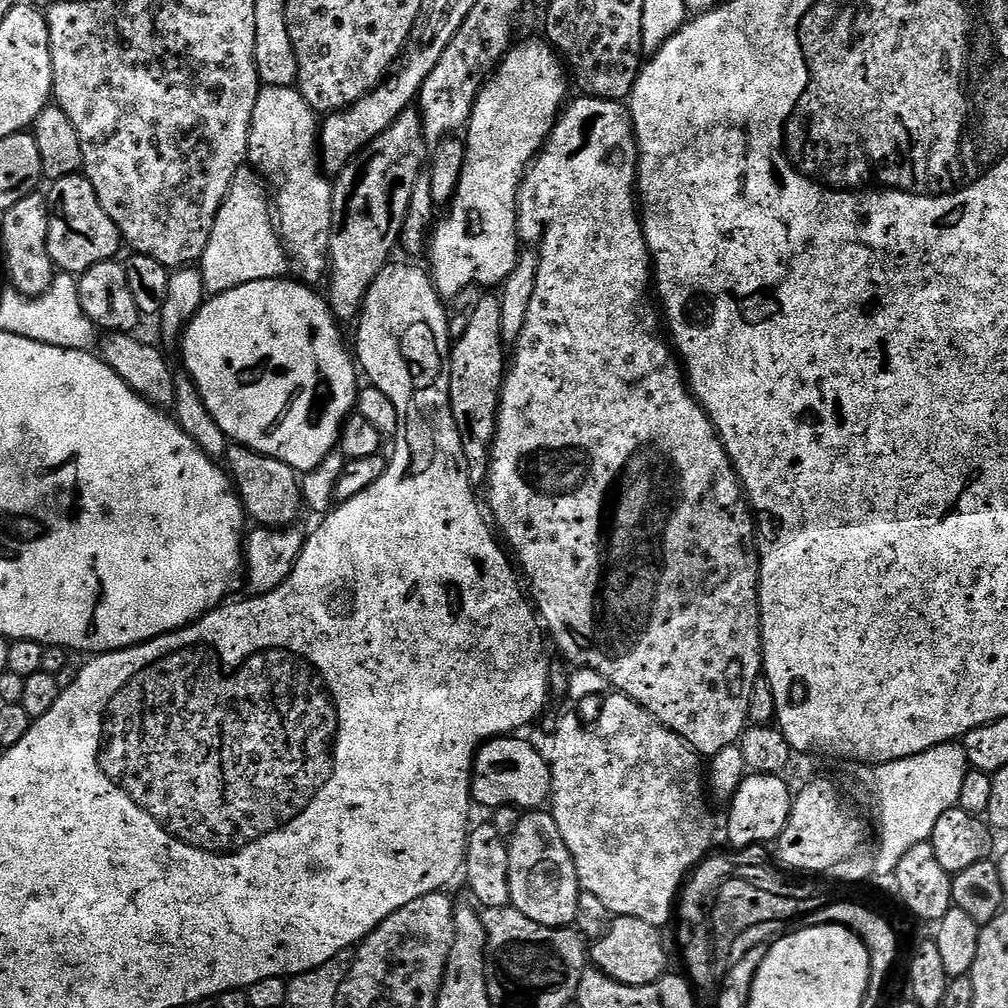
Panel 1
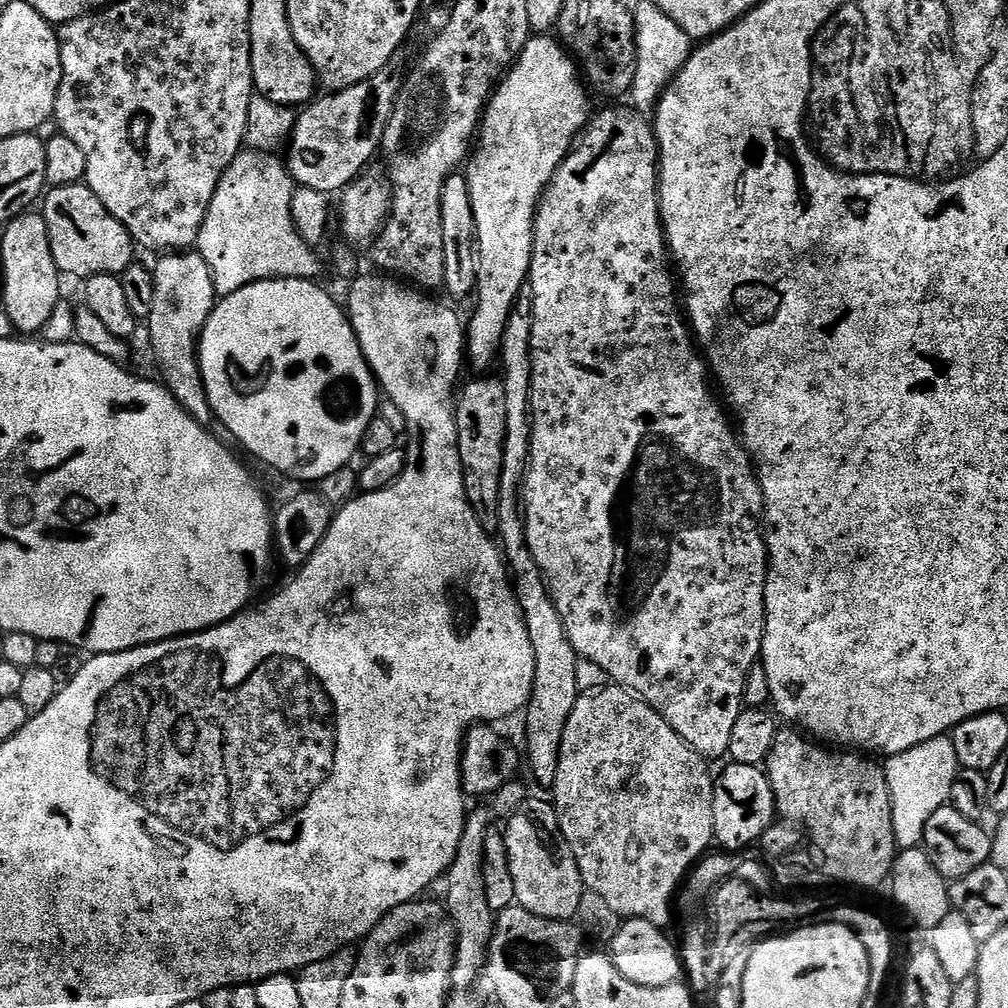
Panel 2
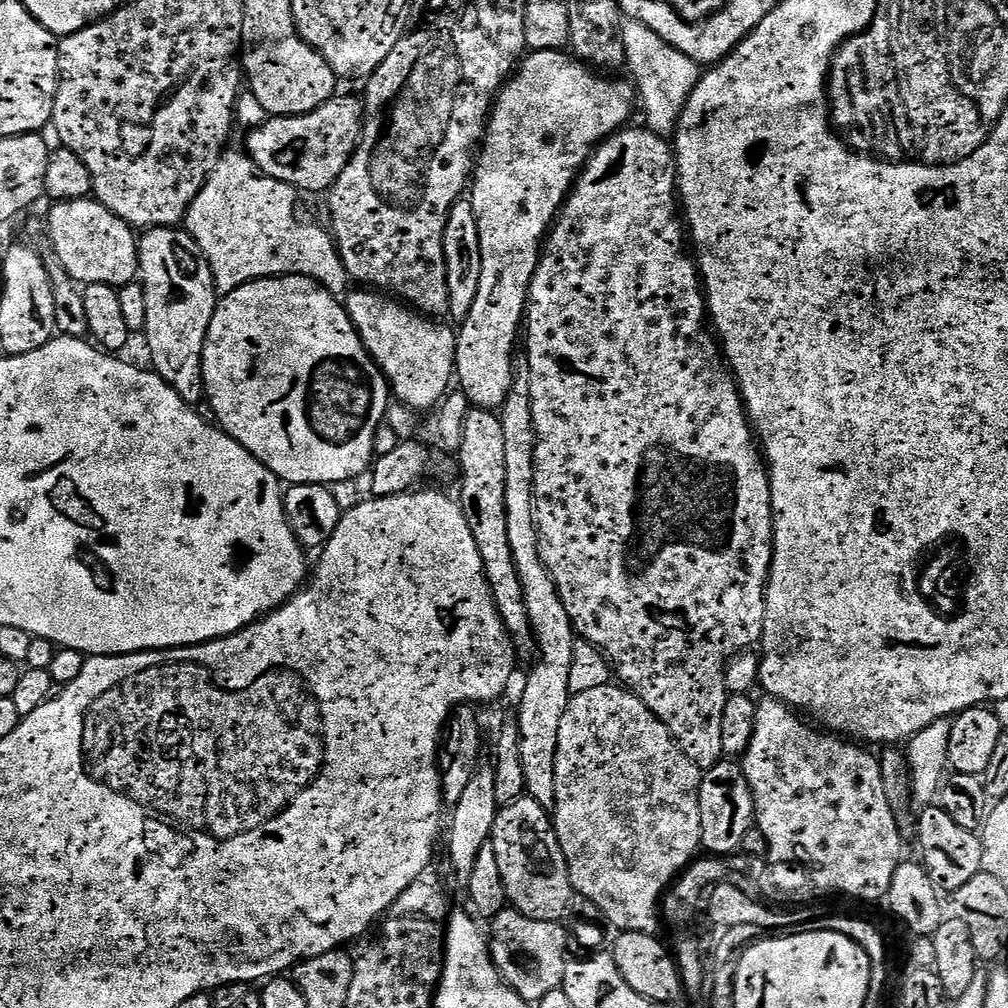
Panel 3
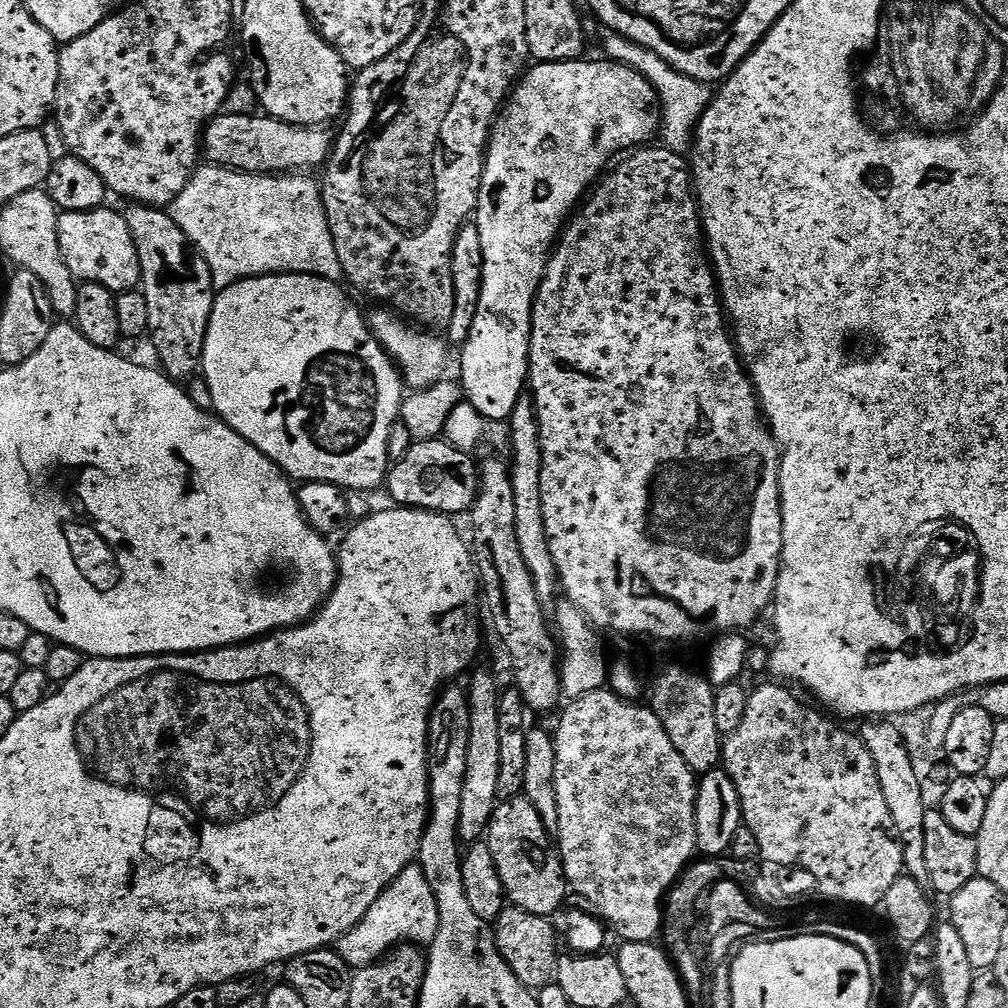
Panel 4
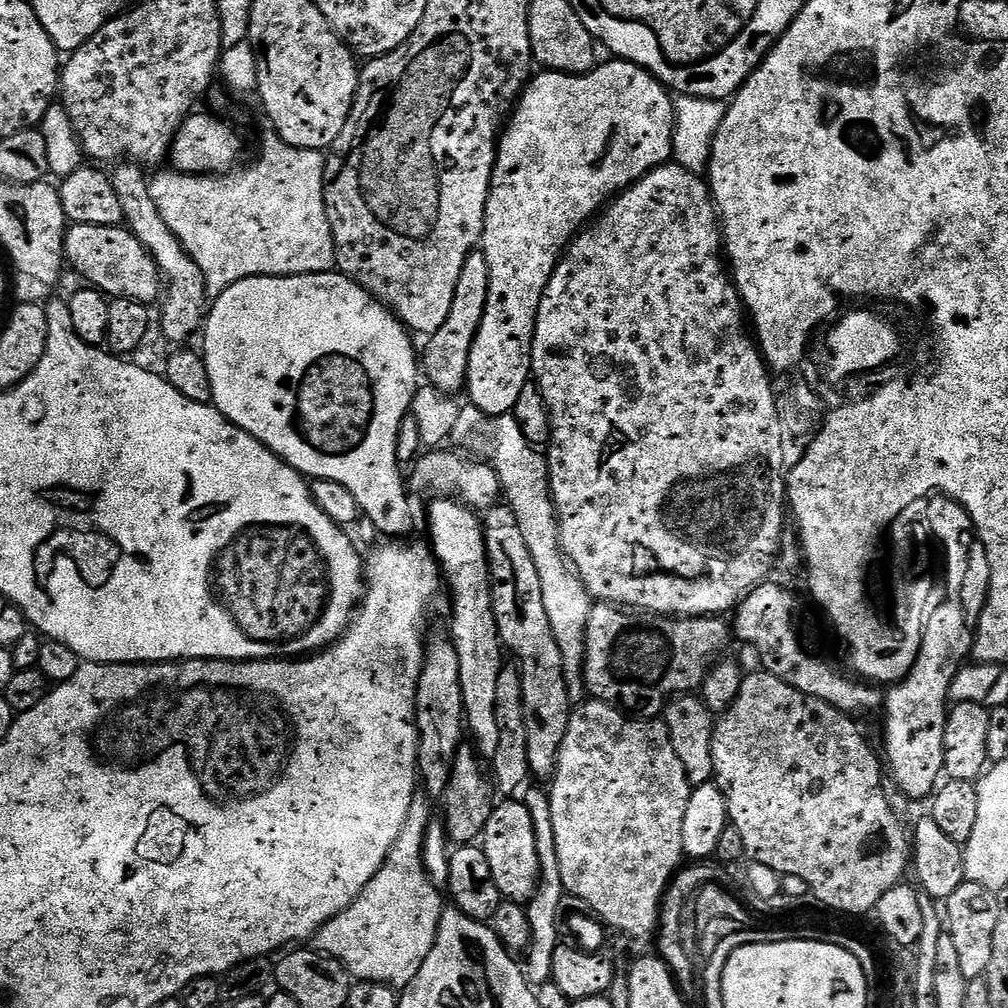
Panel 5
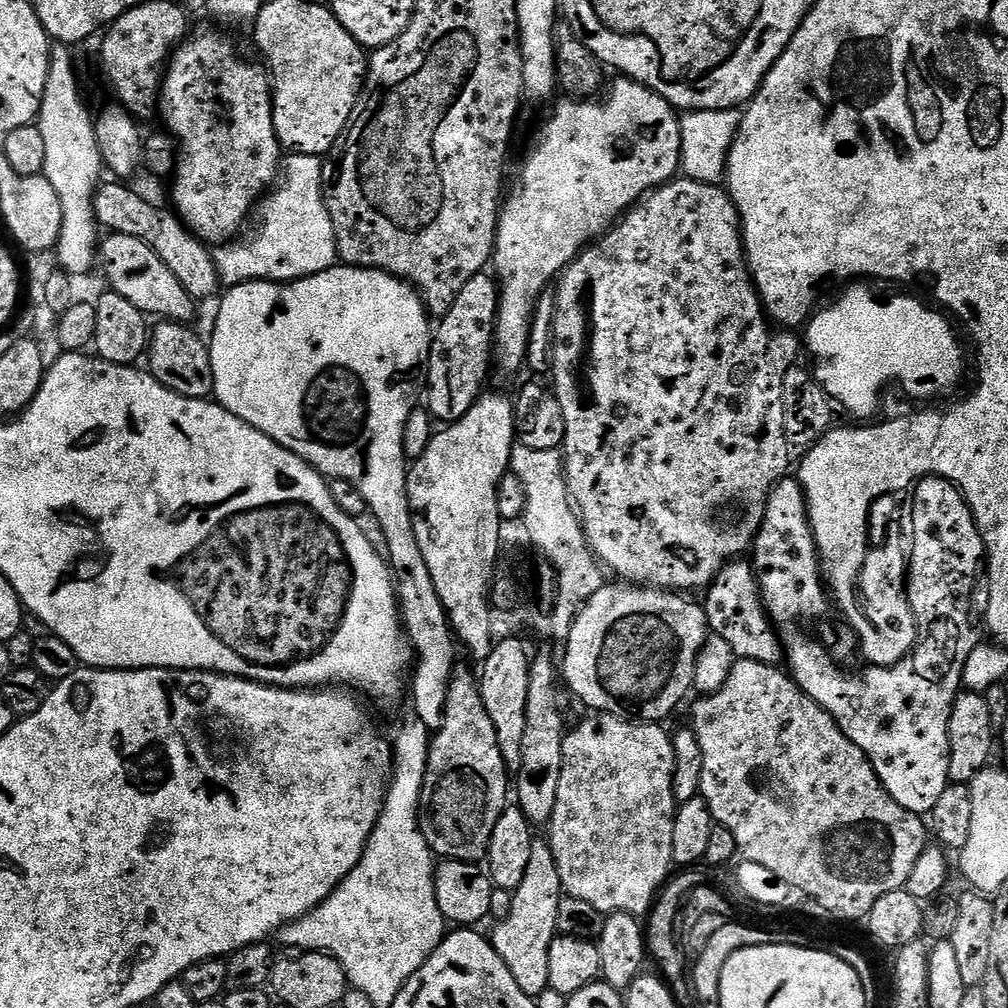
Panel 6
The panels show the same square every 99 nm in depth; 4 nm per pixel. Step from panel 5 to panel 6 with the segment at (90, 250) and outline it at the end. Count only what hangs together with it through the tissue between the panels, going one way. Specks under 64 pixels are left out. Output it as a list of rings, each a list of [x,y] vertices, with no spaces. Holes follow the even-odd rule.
[[[113,232],[105,235],[98,245],[98,268],[104,271],[108,279],[107,287],[113,292],[122,294],[129,302],[134,302],[138,310],[142,310],[149,318],[163,318],[168,322],[188,322],[198,308],[197,301],[170,274],[170,266],[154,254],[154,250],[146,242],[134,238],[130,234]]]

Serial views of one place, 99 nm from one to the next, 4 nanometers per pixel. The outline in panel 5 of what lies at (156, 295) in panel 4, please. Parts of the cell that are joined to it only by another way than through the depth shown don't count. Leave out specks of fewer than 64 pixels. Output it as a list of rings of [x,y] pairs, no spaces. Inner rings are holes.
[[[120,162],[111,169],[110,179],[114,186],[114,194],[118,194],[118,202],[122,206],[124,224],[129,232],[146,246],[146,250],[154,258],[154,262],[160,268],[162,277],[162,303],[159,305],[158,328],[164,331],[164,336],[172,346],[180,346],[183,340],[188,340],[192,335],[201,331],[206,319],[206,305],[210,297],[204,285],[202,270],[198,270],[198,262],[190,258],[188,251],[182,246],[182,242],[162,222],[162,214],[158,214],[158,206],[154,206],[154,198],[150,198],[148,189],[149,177],[144,176],[145,169],[141,165],[131,162]]]

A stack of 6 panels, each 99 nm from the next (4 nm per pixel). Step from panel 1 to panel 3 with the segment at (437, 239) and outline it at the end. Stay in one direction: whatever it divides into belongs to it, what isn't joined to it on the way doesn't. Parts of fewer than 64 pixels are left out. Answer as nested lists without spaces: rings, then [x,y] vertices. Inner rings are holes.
[[[529,51],[523,57],[522,63],[515,69],[514,75],[500,89],[495,101],[494,107],[490,113],[490,119],[486,125],[486,131],[482,137],[482,147],[478,152],[478,163],[474,168],[474,179],[470,184],[470,199],[472,209],[476,215],[478,222],[478,234],[482,242],[482,282],[478,282],[478,294],[474,298],[474,306],[467,309],[464,320],[464,336],[462,332],[462,344],[468,348],[477,348],[478,351],[484,352],[487,348],[492,348],[492,352],[488,352],[483,356],[480,352],[464,352],[461,351],[458,356],[459,363],[464,364],[480,364],[485,360],[484,368],[464,368],[457,367],[454,376],[458,381],[459,387],[465,396],[468,397],[469,405],[477,408],[487,408],[489,410],[498,410],[504,405],[504,400],[508,397],[508,391],[512,388],[514,379],[514,371],[512,372],[512,355],[516,352],[516,335],[521,335],[522,325],[526,320],[526,309],[528,306],[528,291],[532,285],[532,279],[536,273],[536,268],[540,264],[540,254],[542,251],[542,241],[547,237],[559,211],[564,206],[565,200],[568,199],[572,185],[576,183],[577,176],[580,175],[580,169],[588,162],[588,157],[592,155],[594,149],[599,146],[603,140],[607,140],[613,133],[619,132],[621,128],[629,123],[628,120],[632,116],[632,111],[638,108],[638,93],[627,79],[624,80],[603,80],[603,75],[597,74],[589,65],[581,62],[575,55],[569,54],[567,51],[559,52],[534,52]]]

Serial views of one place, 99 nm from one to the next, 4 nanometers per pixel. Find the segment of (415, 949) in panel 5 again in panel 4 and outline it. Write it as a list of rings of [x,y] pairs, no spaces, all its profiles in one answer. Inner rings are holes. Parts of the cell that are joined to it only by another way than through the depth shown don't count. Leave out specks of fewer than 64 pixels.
[[[418,866],[404,868],[390,886],[366,910],[366,914],[334,945],[334,951],[355,970],[383,960],[393,948],[402,944],[431,945],[438,934],[438,902],[434,902],[434,890],[426,882],[426,874]]]

